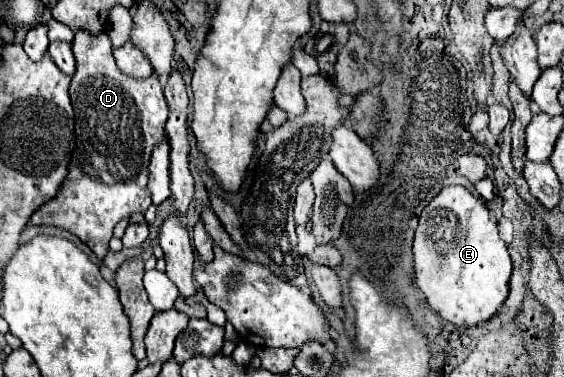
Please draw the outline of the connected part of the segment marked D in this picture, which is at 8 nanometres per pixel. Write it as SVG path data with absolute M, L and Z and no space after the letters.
M84 30L76 32L72 50L76 56L76 72L70 84L70 98L76 112L78 144L74 148L70 160L70 172L62 190L58 192L56 198L46 202L32 214L30 224L54 224L64 228L76 234L84 244L88 244L90 250L102 260L108 252L108 242L112 238L114 226L136 212L144 214L152 204L150 192L146 188L148 164L154 146L158 146L166 138L164 126L168 120L168 104L162 92L162 82L158 82L158 78L150 76L146 78L146 82L138 82L136 78L126 78L118 70L112 54L112 44L106 34L100 34L98 38L90 38L90 34L86 34Z

